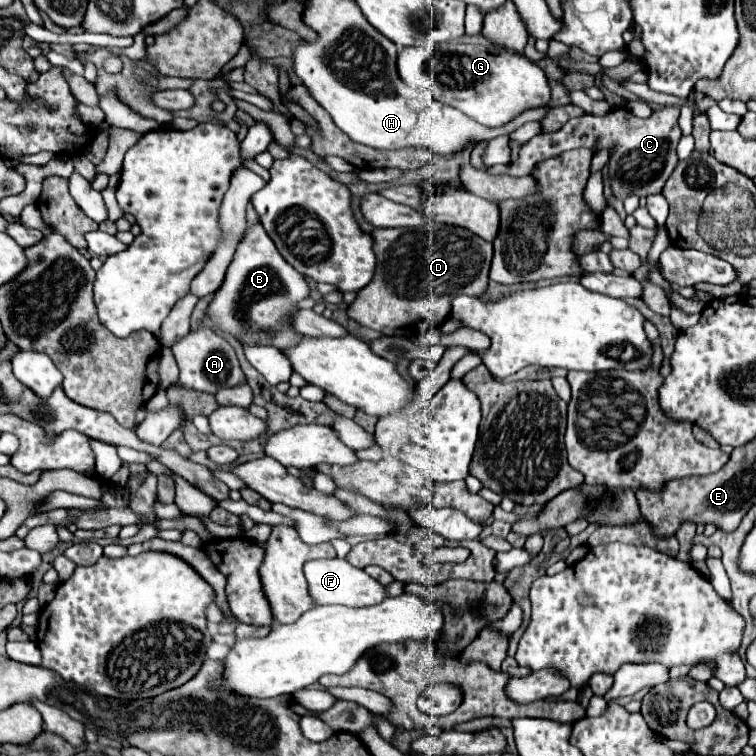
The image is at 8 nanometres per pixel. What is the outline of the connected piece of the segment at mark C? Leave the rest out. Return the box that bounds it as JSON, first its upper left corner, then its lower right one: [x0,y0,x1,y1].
[491,106,681,198]

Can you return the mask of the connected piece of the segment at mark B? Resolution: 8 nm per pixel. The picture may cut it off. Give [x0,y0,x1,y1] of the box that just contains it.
[207,224,309,350]

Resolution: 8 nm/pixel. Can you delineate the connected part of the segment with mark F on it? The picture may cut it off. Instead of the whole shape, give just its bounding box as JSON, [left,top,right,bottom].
[305,558,385,606]

